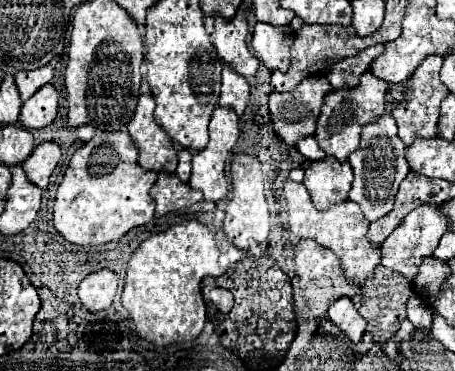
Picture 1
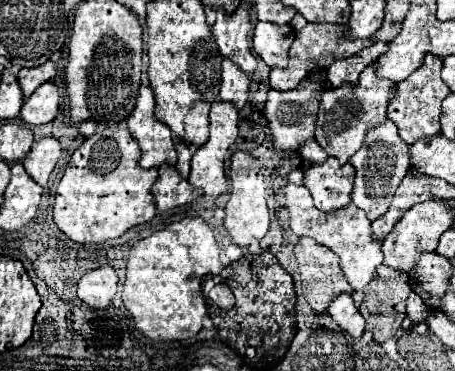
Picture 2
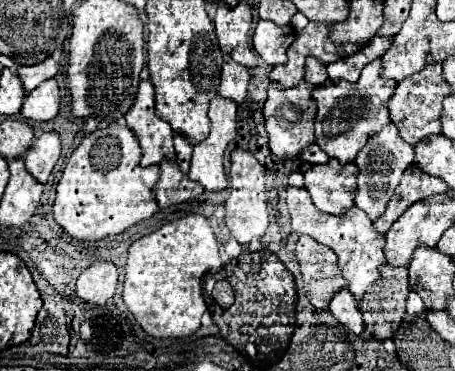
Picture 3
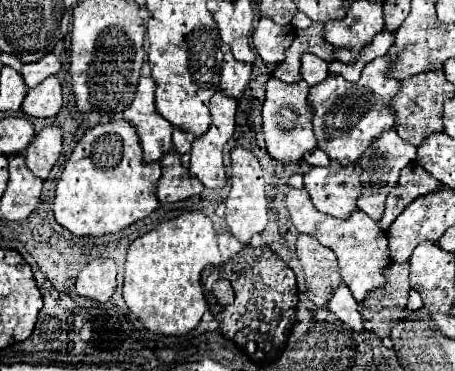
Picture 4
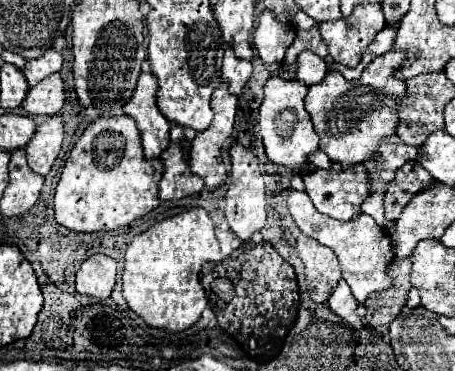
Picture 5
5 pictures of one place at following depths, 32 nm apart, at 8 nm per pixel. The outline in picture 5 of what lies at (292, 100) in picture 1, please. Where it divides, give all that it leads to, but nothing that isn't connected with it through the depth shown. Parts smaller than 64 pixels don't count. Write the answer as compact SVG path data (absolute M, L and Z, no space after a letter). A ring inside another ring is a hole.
M272 76L264 86L264 102L260 106L260 134L266 146L266 154L274 164L288 168L308 166L306 156L318 148L318 136L312 128L312 120L304 108L304 96L308 86L300 80L286 82Z

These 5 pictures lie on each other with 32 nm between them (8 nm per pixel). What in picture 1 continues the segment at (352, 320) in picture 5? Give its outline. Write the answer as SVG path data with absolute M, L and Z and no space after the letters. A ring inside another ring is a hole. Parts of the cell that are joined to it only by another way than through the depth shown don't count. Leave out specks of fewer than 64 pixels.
M342 296L338 298L330 310L328 310L328 318L332 324L336 324L352 342L360 342L362 334L366 330L366 322L364 318L358 314L358 310L352 306L352 300Z

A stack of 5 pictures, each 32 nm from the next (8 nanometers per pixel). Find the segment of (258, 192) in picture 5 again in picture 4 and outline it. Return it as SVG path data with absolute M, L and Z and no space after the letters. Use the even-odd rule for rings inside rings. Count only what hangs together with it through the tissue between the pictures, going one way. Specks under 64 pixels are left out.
M240 146L232 150L232 170L230 170L230 194L226 198L226 224L230 234L248 244L254 234L262 234L268 224L268 202L264 192L264 176L258 158Z

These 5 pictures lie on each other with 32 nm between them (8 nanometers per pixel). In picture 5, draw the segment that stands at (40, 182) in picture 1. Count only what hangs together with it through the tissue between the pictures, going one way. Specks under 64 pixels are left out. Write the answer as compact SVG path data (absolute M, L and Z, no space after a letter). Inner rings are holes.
M50 116L46 124L42 124L34 138L26 146L26 160L32 172L46 176L54 164L54 160L60 154L64 140L64 126L60 116Z

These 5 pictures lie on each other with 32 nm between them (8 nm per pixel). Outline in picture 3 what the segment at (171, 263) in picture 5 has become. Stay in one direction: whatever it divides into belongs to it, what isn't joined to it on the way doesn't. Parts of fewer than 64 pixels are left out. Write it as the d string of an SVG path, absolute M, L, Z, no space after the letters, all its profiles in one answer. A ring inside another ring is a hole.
M190 214L168 222L130 246L122 292L124 304L148 336L188 338L200 328L200 318L206 312L202 276L218 270L216 266L222 266L222 260L208 218Z

